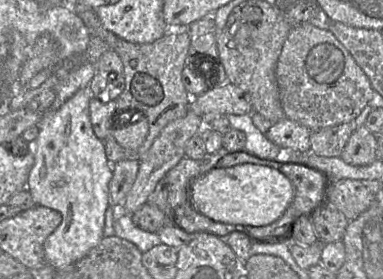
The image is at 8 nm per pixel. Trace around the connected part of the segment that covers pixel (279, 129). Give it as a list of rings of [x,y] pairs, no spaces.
[[[285,117],[274,123],[265,135],[280,147],[300,152],[311,152],[311,134],[312,132],[308,128]]]

